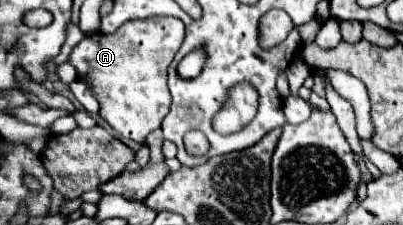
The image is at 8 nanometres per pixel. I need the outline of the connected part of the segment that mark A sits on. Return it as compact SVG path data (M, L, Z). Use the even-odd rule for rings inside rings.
M147 17L125 21L115 33L87 33L71 51L69 63L77 69L77 79L85 81L101 105L99 115L117 135L145 145L145 137L161 127L171 105L167 89L167 67L179 51L185 25L177 17Z

